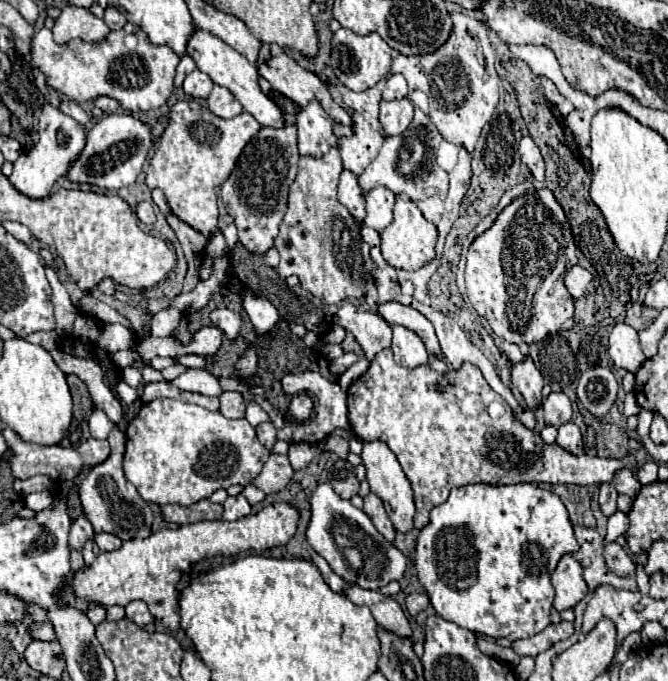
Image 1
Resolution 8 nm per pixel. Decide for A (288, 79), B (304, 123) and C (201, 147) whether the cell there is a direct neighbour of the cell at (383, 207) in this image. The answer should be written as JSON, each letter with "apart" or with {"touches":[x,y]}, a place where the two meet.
{"A":"apart","B":"apart","C":"apart"}

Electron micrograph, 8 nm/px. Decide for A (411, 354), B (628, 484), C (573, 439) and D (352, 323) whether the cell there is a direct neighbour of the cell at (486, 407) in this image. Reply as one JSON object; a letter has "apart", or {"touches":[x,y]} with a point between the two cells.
{"A":{"touches":[401,364]},"B":{"touches":[622,468]},"C":{"touches":[567,451]},"D":{"touches":[379,352]}}

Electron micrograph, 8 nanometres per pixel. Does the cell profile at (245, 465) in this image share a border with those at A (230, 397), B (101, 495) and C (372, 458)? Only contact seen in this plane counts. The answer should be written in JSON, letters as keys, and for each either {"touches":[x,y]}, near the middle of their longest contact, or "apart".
{"A":{"touches":[230,418]},"B":{"touches":[127,478]},"C":"apart"}

